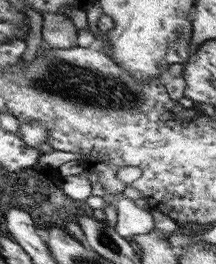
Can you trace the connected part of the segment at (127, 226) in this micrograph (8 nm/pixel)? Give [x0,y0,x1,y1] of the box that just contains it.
[112,193,156,239]

